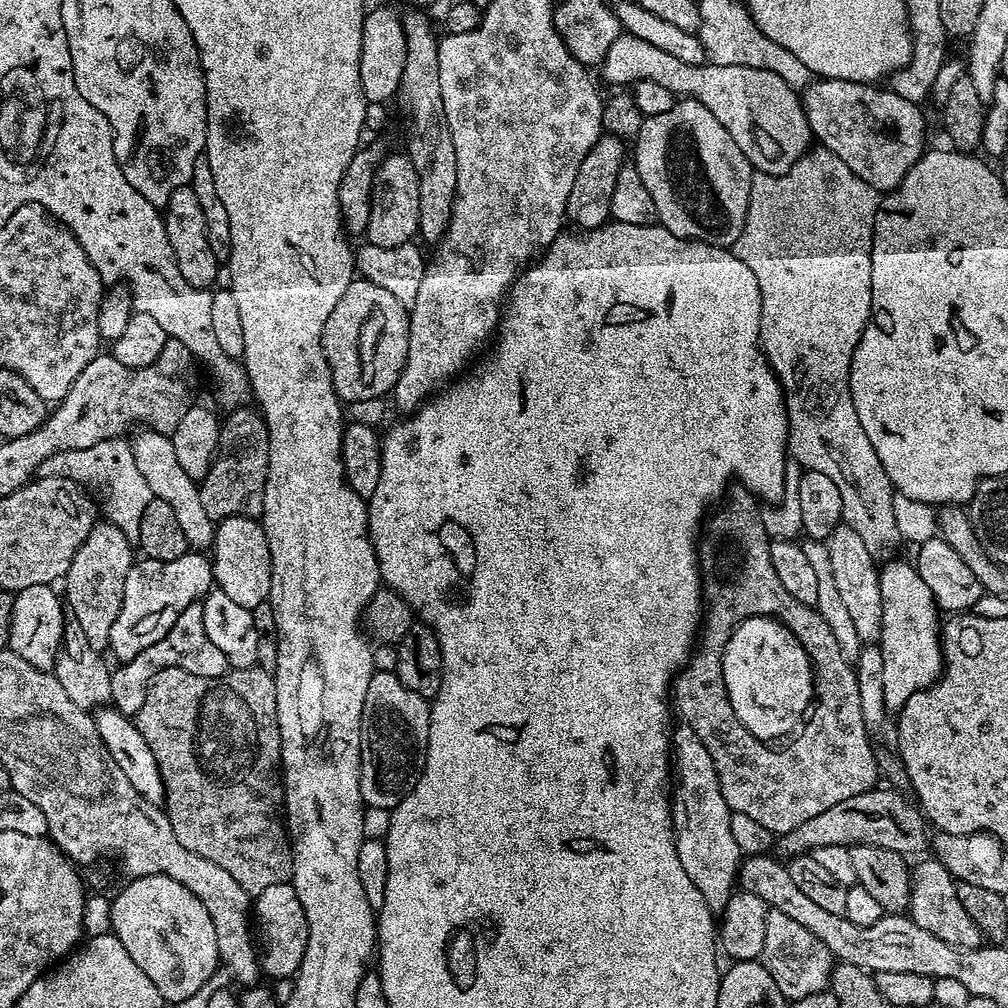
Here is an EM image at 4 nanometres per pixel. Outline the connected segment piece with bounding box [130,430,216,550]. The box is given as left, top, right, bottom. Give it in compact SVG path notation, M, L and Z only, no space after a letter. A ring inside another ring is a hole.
M151 430L140 431L144 432L138 433L134 438L131 437L130 443L134 462L137 464L142 478L146 478L146 486L150 486L155 499L170 502L170 506L178 518L178 526L182 526L184 537L188 539L189 545L193 549L211 549L216 537L216 524L210 518L210 514L206 514L205 508L202 507L199 483L192 480L190 474L186 474L186 470L182 470L182 466L178 463L171 435Z

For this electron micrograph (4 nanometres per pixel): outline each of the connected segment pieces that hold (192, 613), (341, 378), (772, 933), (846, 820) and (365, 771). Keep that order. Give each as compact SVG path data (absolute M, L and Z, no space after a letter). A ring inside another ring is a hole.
M200 602L186 606L186 610L178 614L178 622L174 622L170 630L166 630L166 638L158 638L158 642L154 642L154 646L146 646L142 654L117 663L111 669L111 707L116 708L123 716L135 717L136 712L142 710L148 685L159 672L167 668L181 668L202 678L218 678L229 671L226 654L222 654L222 650L218 650L218 646L214 646L214 642L210 642L210 637L206 634L206 625L202 622L202 608L203 603Z
M353 278L350 286L346 286L346 294L342 294L342 298L338 298L338 306L334 306L334 310L330 314L330 318L326 318L326 326L322 334L322 346L326 354L326 362L330 366L330 374L334 382L334 390L340 395L341 401L352 404L354 402L362 402L363 399L384 398L395 389L398 378L404 369L406 362L406 350L408 349L408 339L410 338L410 330L408 329L409 309L402 306L402 302L398 302L398 298L394 298L394 294L390 294L390 290L382 290L382 286L374 286L374 282L363 278Z
M769 911L766 918L766 942L762 942L760 960L770 970L778 990L782 990L784 999L791 1002L806 998L806 994L818 994L829 987L834 967L834 957L825 944L818 942L806 926L794 922L787 914Z
M877 786L868 792L854 794L846 802L837 802L830 810L822 810L814 818L794 826L794 830L783 833L778 840L778 848L785 852L785 857L803 856L815 853L822 846L842 846L853 844L878 846L882 850L894 850L901 854L920 852L930 844L930 825L923 812L911 799L908 800L892 788Z
M373 671L360 719L360 793L369 809L397 808L412 793L428 751L429 701L406 690L395 671Z

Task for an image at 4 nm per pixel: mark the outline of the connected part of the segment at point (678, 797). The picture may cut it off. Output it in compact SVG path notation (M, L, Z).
M680 722L677 725L677 728L675 725L670 732L670 756L674 761L674 787L670 792L670 807L678 862L682 862L682 870L690 878L690 882L698 886L700 899L706 902L711 912L719 914L724 911L726 902L737 887L742 859L738 842L734 842L734 834L730 831L730 818L733 811L726 806L726 798L722 798L718 774L714 770L714 762L710 758L710 753L706 751L706 746L702 744L698 734L688 723Z

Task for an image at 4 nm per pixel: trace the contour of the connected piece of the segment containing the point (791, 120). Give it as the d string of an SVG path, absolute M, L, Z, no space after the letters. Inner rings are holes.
M622 34L610 42L610 50L606 50L598 71L608 84L631 86L639 80L653 80L666 86L673 97L702 102L702 106L706 106L706 110L726 126L726 134L738 142L738 150L742 150L757 173L780 176L789 172L809 151L814 140L797 89L770 70L711 62L682 62L682 58L674 58L674 54L666 54L640 38Z

